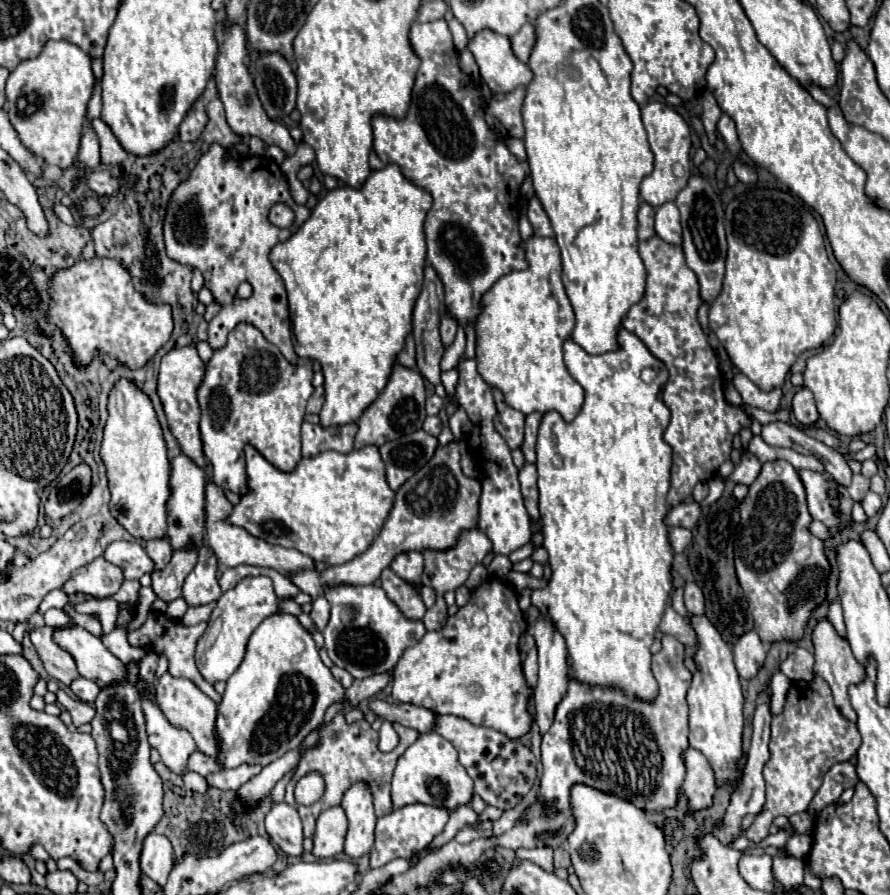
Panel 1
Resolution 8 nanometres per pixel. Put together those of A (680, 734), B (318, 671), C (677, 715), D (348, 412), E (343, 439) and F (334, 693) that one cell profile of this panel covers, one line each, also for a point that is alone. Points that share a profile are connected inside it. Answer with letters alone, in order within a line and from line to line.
A C
B F
D
E

